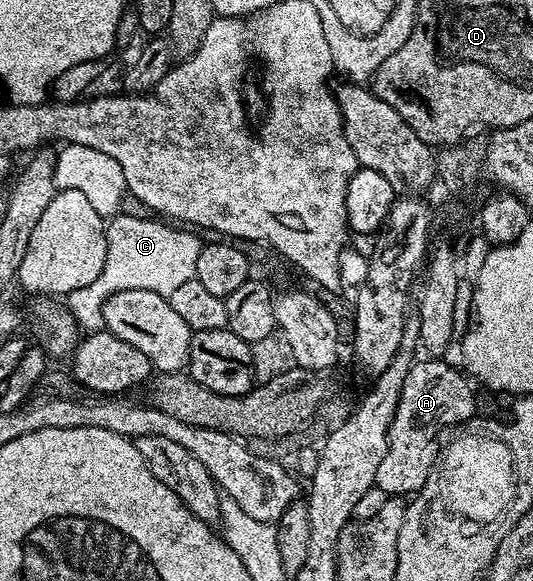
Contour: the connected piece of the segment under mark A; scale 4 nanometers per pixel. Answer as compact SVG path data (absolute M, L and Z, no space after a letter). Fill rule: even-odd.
M441 358L425 359L429 360L418 359L414 362L407 374L407 380L403 382L403 392L399 394L399 404L395 410L395 418L391 422L387 452L383 454L383 462L379 462L376 485L382 488L386 497L389 498L405 498L417 493L427 481L427 476L431 473L432 466L438 458L437 435L444 428L449 430L461 424L462 421L469 420L475 412L473 392L469 389L470 381L460 371L457 373L451 365L444 364Z

